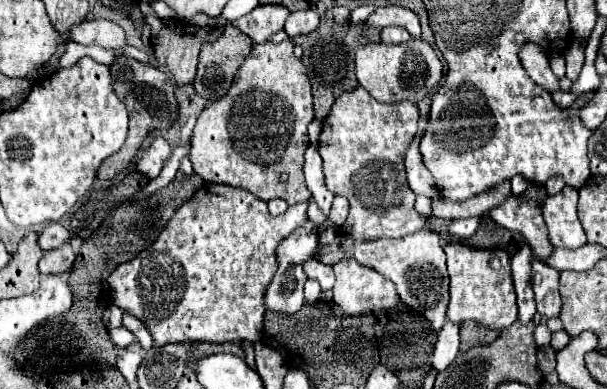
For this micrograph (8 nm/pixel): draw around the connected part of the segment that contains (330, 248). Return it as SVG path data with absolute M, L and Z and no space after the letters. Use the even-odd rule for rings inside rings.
M338 227L336 239L324 247L318 243L314 257L326 265L332 265L332 261L340 261L344 257L354 257L356 261L370 265L372 269L394 281L400 299L414 311L422 313L436 331L439 331L447 320L448 273L446 273L446 255L438 233L416 231L400 239L380 237L376 241L352 241L352 237L344 235L342 227Z

